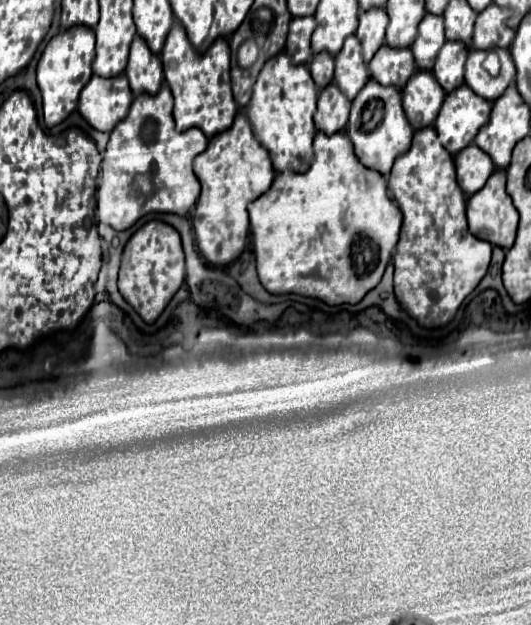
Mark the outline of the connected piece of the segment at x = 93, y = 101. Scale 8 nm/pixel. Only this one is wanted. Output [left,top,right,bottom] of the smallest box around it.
[79,75,133,133]

